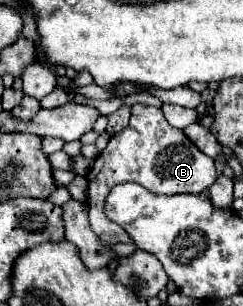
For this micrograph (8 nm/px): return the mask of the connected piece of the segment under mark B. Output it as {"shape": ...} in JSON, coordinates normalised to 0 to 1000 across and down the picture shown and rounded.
{"shape":[[[547,343],[531,408],[465,441],[424,487],[424,500],[391,520],[383,552],[358,572],[366,592],[366,735],[399,775],[432,794],[547,794],[523,761],[498,761],[490,735],[449,722],[424,696],[440,631],[523,592],[556,592],[646,637],[728,637],[728,631],[835,631],[893,585],[885,533],[868,513],[835,507],[745,422],[695,415],[654,350]]]}

